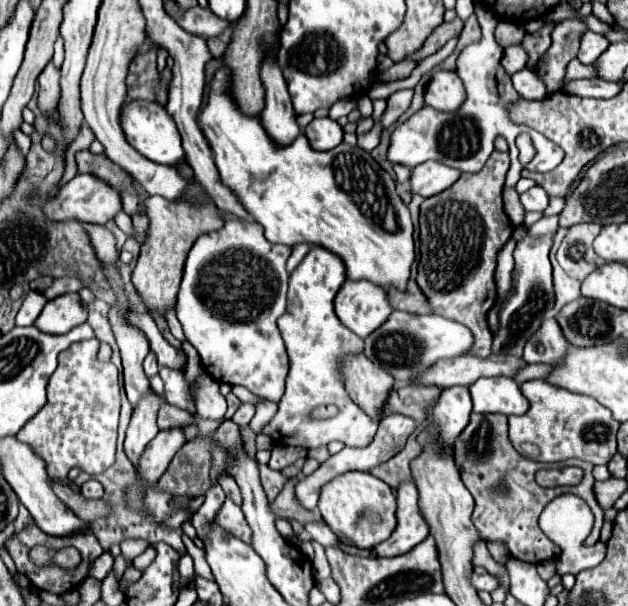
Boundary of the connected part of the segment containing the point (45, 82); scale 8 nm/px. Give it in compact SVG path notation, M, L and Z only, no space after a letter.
M50 63L38 77L40 91L38 91L38 109L44 117L52 117L56 105L60 101L60 71Z

